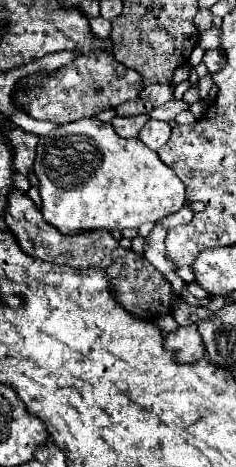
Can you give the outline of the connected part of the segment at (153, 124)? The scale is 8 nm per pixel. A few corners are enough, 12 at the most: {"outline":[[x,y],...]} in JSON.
{"outline":[[149,120],[139,140],[159,150],[171,136],[167,122]]}

